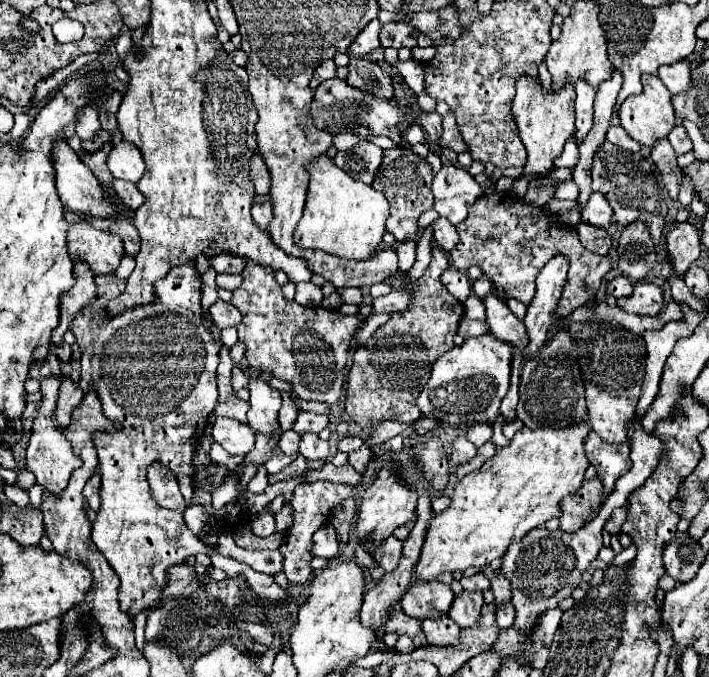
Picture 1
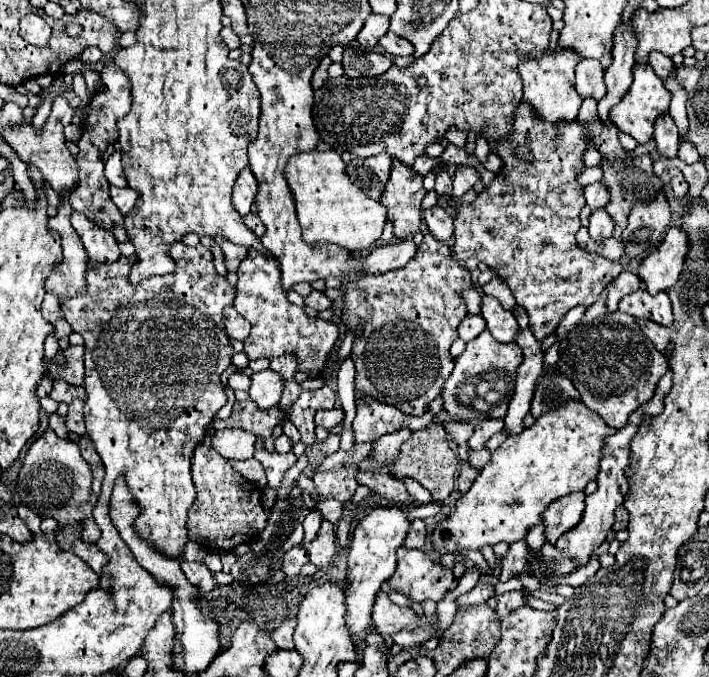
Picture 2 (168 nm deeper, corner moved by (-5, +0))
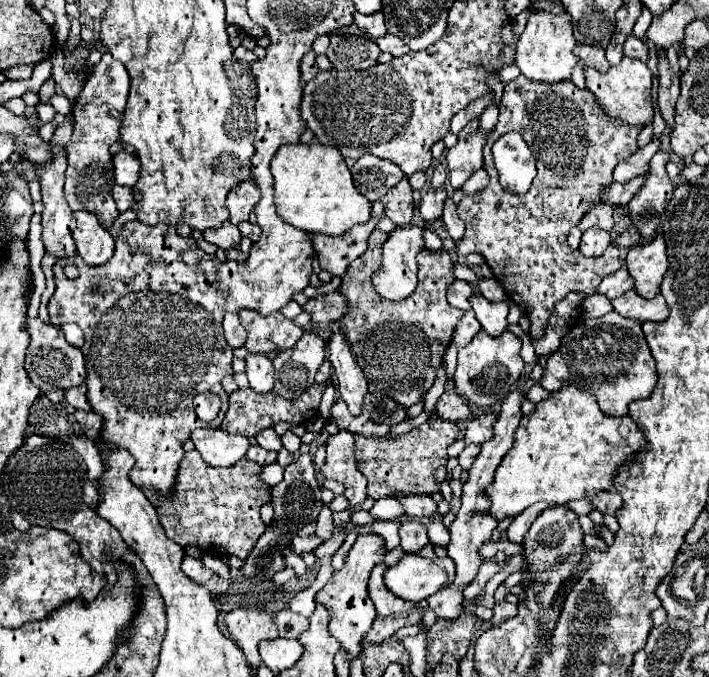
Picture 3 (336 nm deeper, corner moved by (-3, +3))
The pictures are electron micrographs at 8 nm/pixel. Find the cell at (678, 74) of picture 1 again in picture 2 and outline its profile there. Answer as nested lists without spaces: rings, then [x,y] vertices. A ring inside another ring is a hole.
[[[651,52],[651,54],[649,54],[649,64],[653,66],[655,74],[657,74],[661,80],[667,80],[667,78],[673,74],[673,70],[675,70],[673,60],[667,58],[667,56],[663,56],[661,52]]]

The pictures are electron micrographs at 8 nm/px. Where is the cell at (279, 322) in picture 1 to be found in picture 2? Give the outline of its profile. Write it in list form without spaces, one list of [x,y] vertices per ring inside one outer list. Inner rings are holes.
[[[249,248],[249,254],[239,264],[237,276],[239,282],[233,306],[243,318],[251,322],[251,334],[243,342],[249,360],[265,358],[265,354],[293,354],[297,362],[301,362],[299,372],[321,374],[323,368],[327,368],[329,354],[339,338],[339,324],[333,320],[309,318],[303,306],[291,304],[281,286],[281,270],[277,260],[269,254]]]

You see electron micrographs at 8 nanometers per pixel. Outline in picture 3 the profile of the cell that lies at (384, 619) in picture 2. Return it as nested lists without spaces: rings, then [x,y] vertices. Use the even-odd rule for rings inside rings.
[[[379,563],[373,567],[371,577],[369,577],[369,595],[377,607],[377,615],[381,617],[389,617],[389,615],[397,615],[397,613],[407,613],[411,611],[413,603],[399,599],[397,595],[393,595],[385,583],[383,583],[383,573],[385,573],[385,565]]]

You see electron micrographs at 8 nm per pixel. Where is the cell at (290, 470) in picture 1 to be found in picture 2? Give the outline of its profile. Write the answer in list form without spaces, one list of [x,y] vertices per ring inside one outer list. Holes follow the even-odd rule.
[[[267,450],[255,452],[255,458],[263,464],[265,474],[267,474],[267,486],[271,486],[273,490],[277,490],[281,486],[281,480],[285,476],[287,468],[291,468],[297,460],[297,456],[293,456],[293,452],[279,454],[279,452],[267,452]]]

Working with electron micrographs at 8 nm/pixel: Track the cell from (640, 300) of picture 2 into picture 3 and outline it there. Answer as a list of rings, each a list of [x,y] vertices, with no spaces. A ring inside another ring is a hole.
[[[627,291],[625,295],[617,297],[611,301],[613,309],[629,319],[635,319],[639,323],[645,321],[665,321],[669,315],[669,307],[663,299],[663,295],[655,295],[655,299],[643,299],[639,295],[635,295],[635,291]]]

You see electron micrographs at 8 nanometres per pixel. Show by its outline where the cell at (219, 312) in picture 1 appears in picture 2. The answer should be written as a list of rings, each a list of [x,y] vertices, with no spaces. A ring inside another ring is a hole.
[[[227,306],[223,310],[223,324],[225,324],[225,330],[227,330],[229,338],[235,338],[235,340],[243,342],[249,336],[251,324],[241,314],[237,314],[237,310],[233,306]]]

